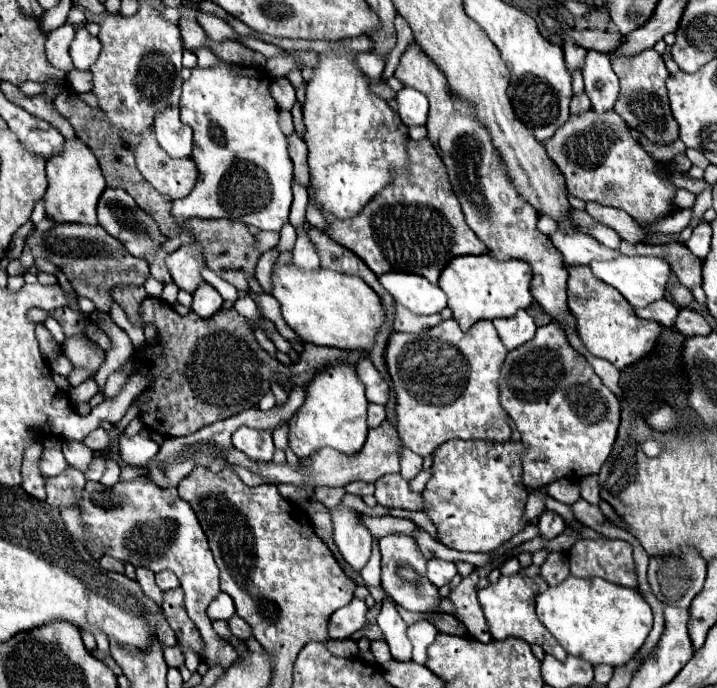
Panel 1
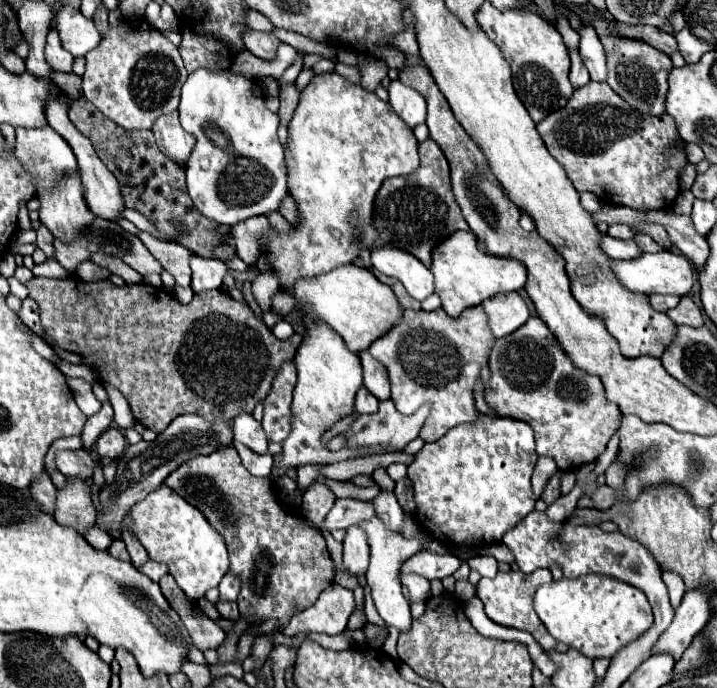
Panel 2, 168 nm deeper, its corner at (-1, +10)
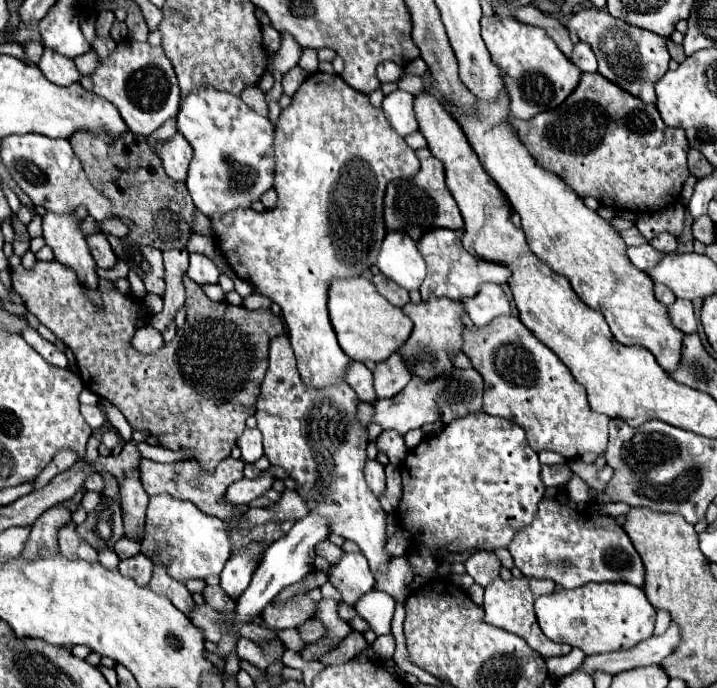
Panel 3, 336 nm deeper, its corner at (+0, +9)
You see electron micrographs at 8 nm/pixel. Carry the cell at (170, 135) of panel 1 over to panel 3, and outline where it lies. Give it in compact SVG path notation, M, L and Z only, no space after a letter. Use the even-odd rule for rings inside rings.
M176 133L168 143L164 143L164 147L160 147L160 159L164 163L166 173L174 181L186 181L188 163L192 159L192 147L180 133Z

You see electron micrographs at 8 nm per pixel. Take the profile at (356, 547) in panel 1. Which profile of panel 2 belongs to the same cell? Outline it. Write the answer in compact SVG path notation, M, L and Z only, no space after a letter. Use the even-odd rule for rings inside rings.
M349 526L343 540L343 568L353 576L365 574L369 566L367 534L359 526Z

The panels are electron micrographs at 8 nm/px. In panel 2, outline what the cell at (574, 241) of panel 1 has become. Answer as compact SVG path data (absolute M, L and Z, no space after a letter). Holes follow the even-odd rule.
M609 234L601 236L601 250L609 258L621 258L621 260L635 258L637 254L641 254L641 250L633 240L619 240L619 238L611 238Z

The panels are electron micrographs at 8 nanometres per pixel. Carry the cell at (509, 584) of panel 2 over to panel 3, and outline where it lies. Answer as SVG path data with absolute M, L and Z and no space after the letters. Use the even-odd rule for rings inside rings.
M525 576L520 579L512 579L512 581L502 581L502 579L496 579L492 581L486 591L484 591L484 609L486 609L486 621L494 627L502 627L510 633L516 633L520 635L532 649L536 649L544 659L548 657L556 657L556 655L562 656L562 644L556 645L552 643L542 631L540 631L540 625L538 625L537 618L534 612L534 602L540 595L548 595L556 589L556 585L550 581L550 579L536 579L528 578Z

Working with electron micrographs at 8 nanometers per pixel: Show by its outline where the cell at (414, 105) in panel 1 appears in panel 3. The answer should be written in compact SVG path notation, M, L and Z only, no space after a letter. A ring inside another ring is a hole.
M396 89L394 93L384 97L382 111L398 135L406 137L406 135L418 131L418 121L414 117L414 95L412 93Z

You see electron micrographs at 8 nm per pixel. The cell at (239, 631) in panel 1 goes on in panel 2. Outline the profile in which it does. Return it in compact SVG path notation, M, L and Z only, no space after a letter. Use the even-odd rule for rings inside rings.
M217 602L217 610L223 618L227 620L235 620L239 616L239 608L237 602Z

